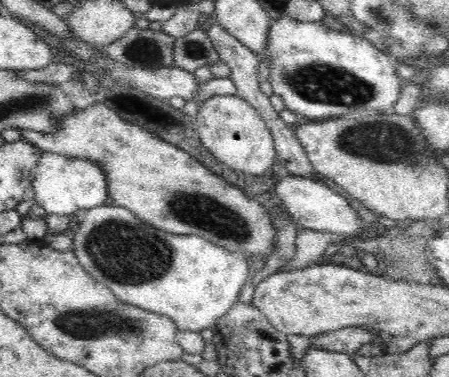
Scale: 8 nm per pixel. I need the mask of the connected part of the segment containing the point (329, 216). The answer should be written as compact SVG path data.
M287 176L280 179L275 186L277 195L282 200L288 214L303 226L304 229L316 230L318 232L331 232L334 234L342 234L344 237L350 238L350 234L364 230L366 226L372 224L364 222L358 215L358 212L352 207L350 200L347 200L342 194L332 190L330 186L316 181L312 177Z

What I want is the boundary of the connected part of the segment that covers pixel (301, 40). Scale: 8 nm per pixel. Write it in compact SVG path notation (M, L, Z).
M281 15L280 19L272 19L271 26L268 29L268 42L266 42L266 48L264 48L264 54L258 54L258 57L265 60L266 58L271 58L271 71L269 72L269 79L271 92L282 98L285 108L296 113L298 116L304 116L312 121L324 120L326 118L336 118L338 116L347 115L360 115L361 113L371 113L371 112L390 112L390 109L398 102L400 98L400 92L402 92L402 79L398 77L396 73L396 66L398 62L392 59L390 55L383 54L374 47L374 44L368 39L363 39L360 35L352 35L349 33L342 33L339 31L329 30L324 22L296 22L288 17Z

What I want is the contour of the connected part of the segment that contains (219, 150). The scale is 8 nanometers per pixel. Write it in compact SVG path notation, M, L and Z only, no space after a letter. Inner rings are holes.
M214 95L200 104L198 114L195 118L199 138L206 150L210 150L218 161L234 168L234 172L248 172L253 176L264 176L270 174L272 165L277 158L274 137L262 115L246 99L238 95Z

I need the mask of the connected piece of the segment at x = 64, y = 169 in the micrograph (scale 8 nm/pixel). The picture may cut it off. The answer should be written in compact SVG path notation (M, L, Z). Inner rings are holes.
M44 152L38 165L33 169L32 186L36 204L40 204L48 214L72 216L87 209L102 206L109 192L105 172L100 165L86 159L68 158L66 155Z

